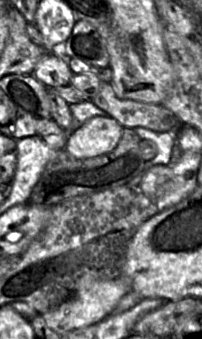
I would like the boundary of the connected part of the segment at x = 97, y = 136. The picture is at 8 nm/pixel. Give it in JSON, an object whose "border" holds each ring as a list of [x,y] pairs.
{"border":[[[95,116],[68,133],[64,150],[78,159],[111,152],[118,145],[123,126],[113,117]]]}

